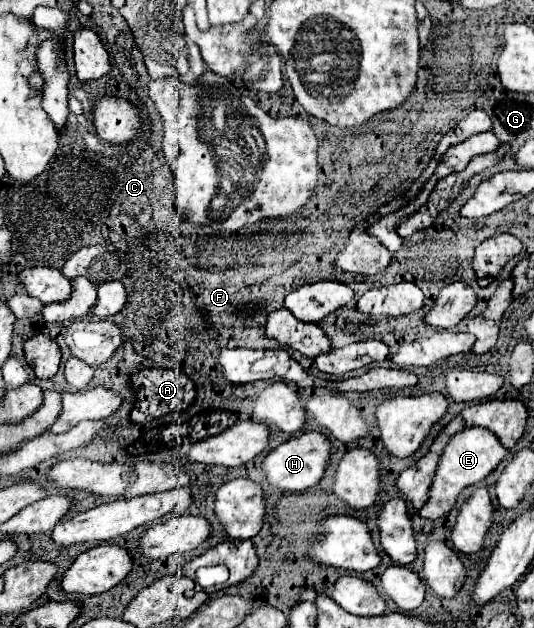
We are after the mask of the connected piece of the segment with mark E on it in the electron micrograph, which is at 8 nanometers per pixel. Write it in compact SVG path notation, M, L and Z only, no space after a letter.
M470 427L470 429L462 429L460 433L452 435L444 447L438 467L434 471L434 479L428 489L428 501L418 511L418 515L424 519L444 517L450 511L450 507L454 505L460 489L464 489L466 485L480 483L492 469L498 467L498 463L504 459L504 455L506 455L506 449L500 445L500 441L488 429Z

